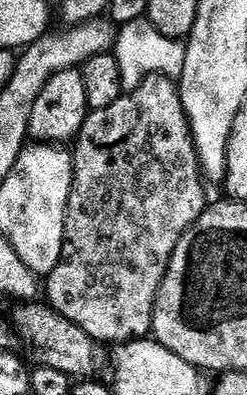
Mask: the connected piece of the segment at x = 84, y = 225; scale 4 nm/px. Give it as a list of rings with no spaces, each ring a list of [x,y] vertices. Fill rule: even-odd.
[[[165,75],[148,76],[136,89],[117,98],[113,106],[105,106],[105,110],[91,110],[87,113],[87,120],[81,126],[79,135],[73,144],[73,159],[75,173],[73,186],[67,203],[67,221],[63,231],[63,253],[57,266],[45,280],[46,303],[56,311],[75,323],[96,342],[118,346],[129,340],[141,340],[152,335],[151,323],[155,313],[155,299],[163,285],[167,267],[171,261],[173,250],[177,250],[177,242],[197,222],[197,218],[208,207],[207,192],[203,189],[205,177],[203,169],[199,167],[199,155],[195,149],[195,140],[191,137],[191,127],[185,114],[185,106],[179,97],[179,85],[172,77]]]

